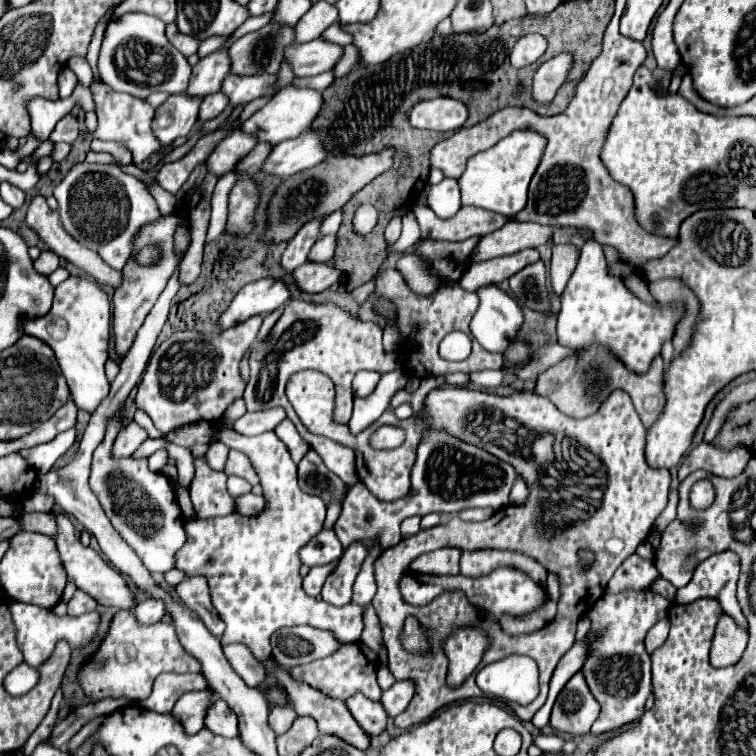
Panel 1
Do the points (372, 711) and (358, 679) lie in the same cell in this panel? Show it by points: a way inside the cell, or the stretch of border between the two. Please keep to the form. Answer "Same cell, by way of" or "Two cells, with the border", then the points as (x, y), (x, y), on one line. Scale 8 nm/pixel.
Two cells, with the border (345, 702), (348, 697), (357, 692), (363, 692), (365, 696), (380, 702)

